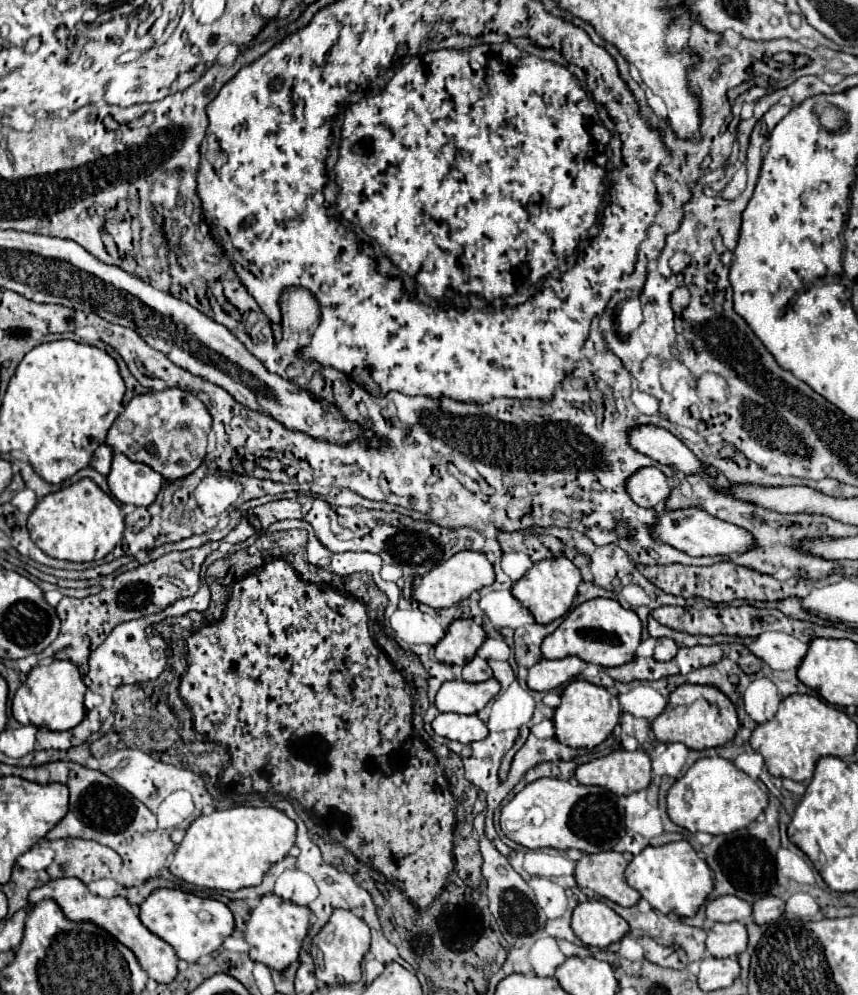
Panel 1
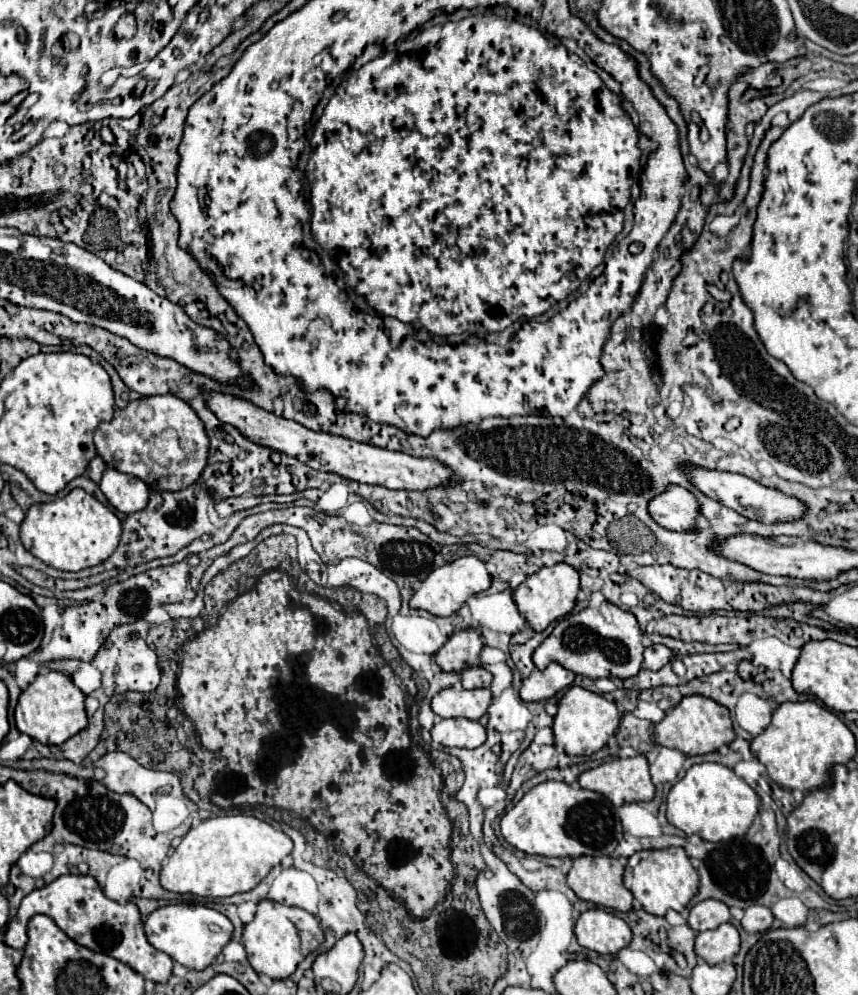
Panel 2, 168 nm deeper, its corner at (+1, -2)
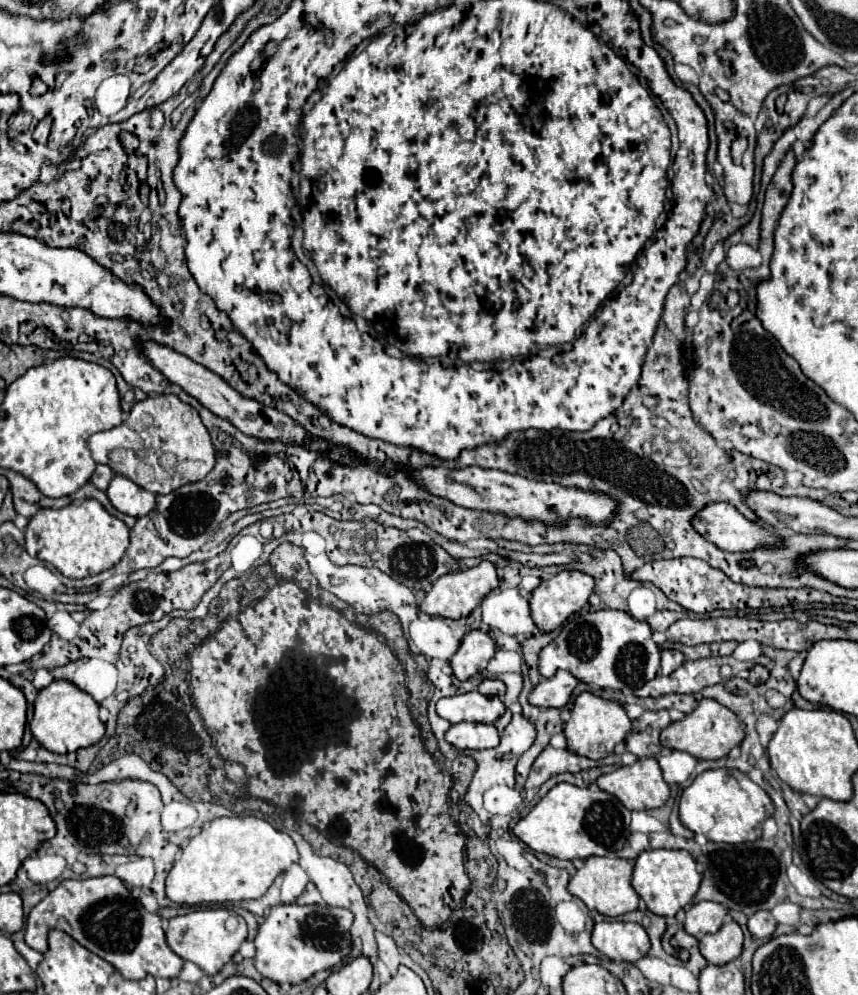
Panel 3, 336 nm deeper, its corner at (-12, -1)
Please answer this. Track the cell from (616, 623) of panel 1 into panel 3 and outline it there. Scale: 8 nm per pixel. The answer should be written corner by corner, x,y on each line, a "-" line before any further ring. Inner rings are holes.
597,610
571,616
559,636
541,650
539,672
551,678
559,668
569,670
577,680
599,688
639,688
657,676
661,648
651,638
651,626
623,610

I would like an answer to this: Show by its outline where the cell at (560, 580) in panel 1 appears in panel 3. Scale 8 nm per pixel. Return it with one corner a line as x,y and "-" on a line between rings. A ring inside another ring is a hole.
563,570
559,574
553,574
549,580
543,580
531,594
531,618
537,624
541,632
551,632
559,628
571,614
579,612
587,602
593,592
595,580
589,574
583,574
579,570

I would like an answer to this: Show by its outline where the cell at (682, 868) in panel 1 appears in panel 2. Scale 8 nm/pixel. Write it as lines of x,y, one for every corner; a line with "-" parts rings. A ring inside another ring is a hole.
682,847
654,849
654,851
638,851
628,859
624,871
624,887
634,895
636,901
644,907
644,911
652,915
666,915
666,911
682,911
690,899
698,891
698,873
690,865
688,855

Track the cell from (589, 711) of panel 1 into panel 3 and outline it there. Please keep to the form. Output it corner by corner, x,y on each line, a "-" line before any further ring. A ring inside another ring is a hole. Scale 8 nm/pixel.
581,692
571,710
571,718
565,722
565,738
567,738
567,748
573,750
579,756
585,758
605,758
613,754
613,748
625,740
625,736
631,732
631,718
627,716
625,708
619,702
599,698
591,692

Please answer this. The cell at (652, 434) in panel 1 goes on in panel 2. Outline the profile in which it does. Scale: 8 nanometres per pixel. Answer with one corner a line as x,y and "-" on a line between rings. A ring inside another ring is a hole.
686,467
686,473
690,477
690,481
710,499
716,499
720,503
724,503
726,507
734,509
736,513
740,513
746,519
754,519
760,521
764,525
772,525
772,523
788,523
788,521
798,521
804,517
806,507
800,499
784,495
778,489
768,489
760,483
756,483
754,479
748,479
744,475
736,475
736,473
726,473
726,471
708,471
708,469
700,469
700,467

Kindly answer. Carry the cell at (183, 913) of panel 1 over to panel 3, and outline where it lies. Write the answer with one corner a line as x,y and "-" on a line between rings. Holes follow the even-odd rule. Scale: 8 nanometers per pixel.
205,908
205,910
193,910
183,916
175,916
169,920
169,926
165,930
169,948
179,954
183,960
195,962
205,974
213,976
217,974
231,956
239,950
241,942
247,938
247,924
243,916
235,914
227,908
-
235,920
235,926
231,926

